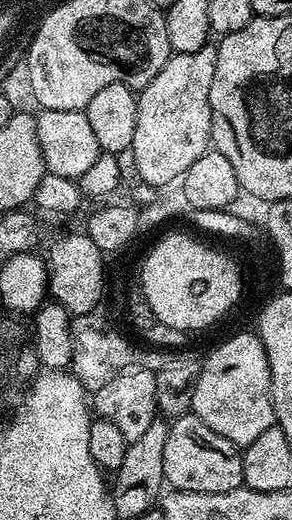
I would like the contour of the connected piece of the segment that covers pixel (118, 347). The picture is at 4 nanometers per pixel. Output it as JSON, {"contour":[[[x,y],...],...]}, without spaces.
{"contour":[[[98,311],[84,316],[76,316],[70,321],[71,330],[71,366],[70,373],[76,376],[81,386],[88,393],[95,393],[113,378],[123,372],[130,372],[132,368],[144,368],[150,372],[159,372],[177,363],[176,357],[167,350],[156,350],[151,346],[138,348],[127,336],[122,336],[105,317],[99,316]]]}

